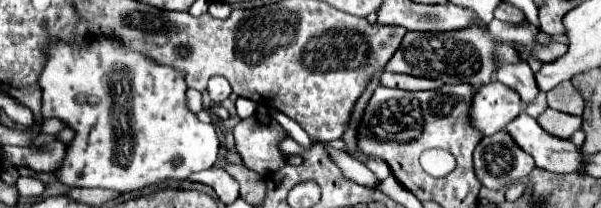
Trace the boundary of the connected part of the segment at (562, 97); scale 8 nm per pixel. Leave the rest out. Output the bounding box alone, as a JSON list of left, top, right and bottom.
[547,82,583,116]

